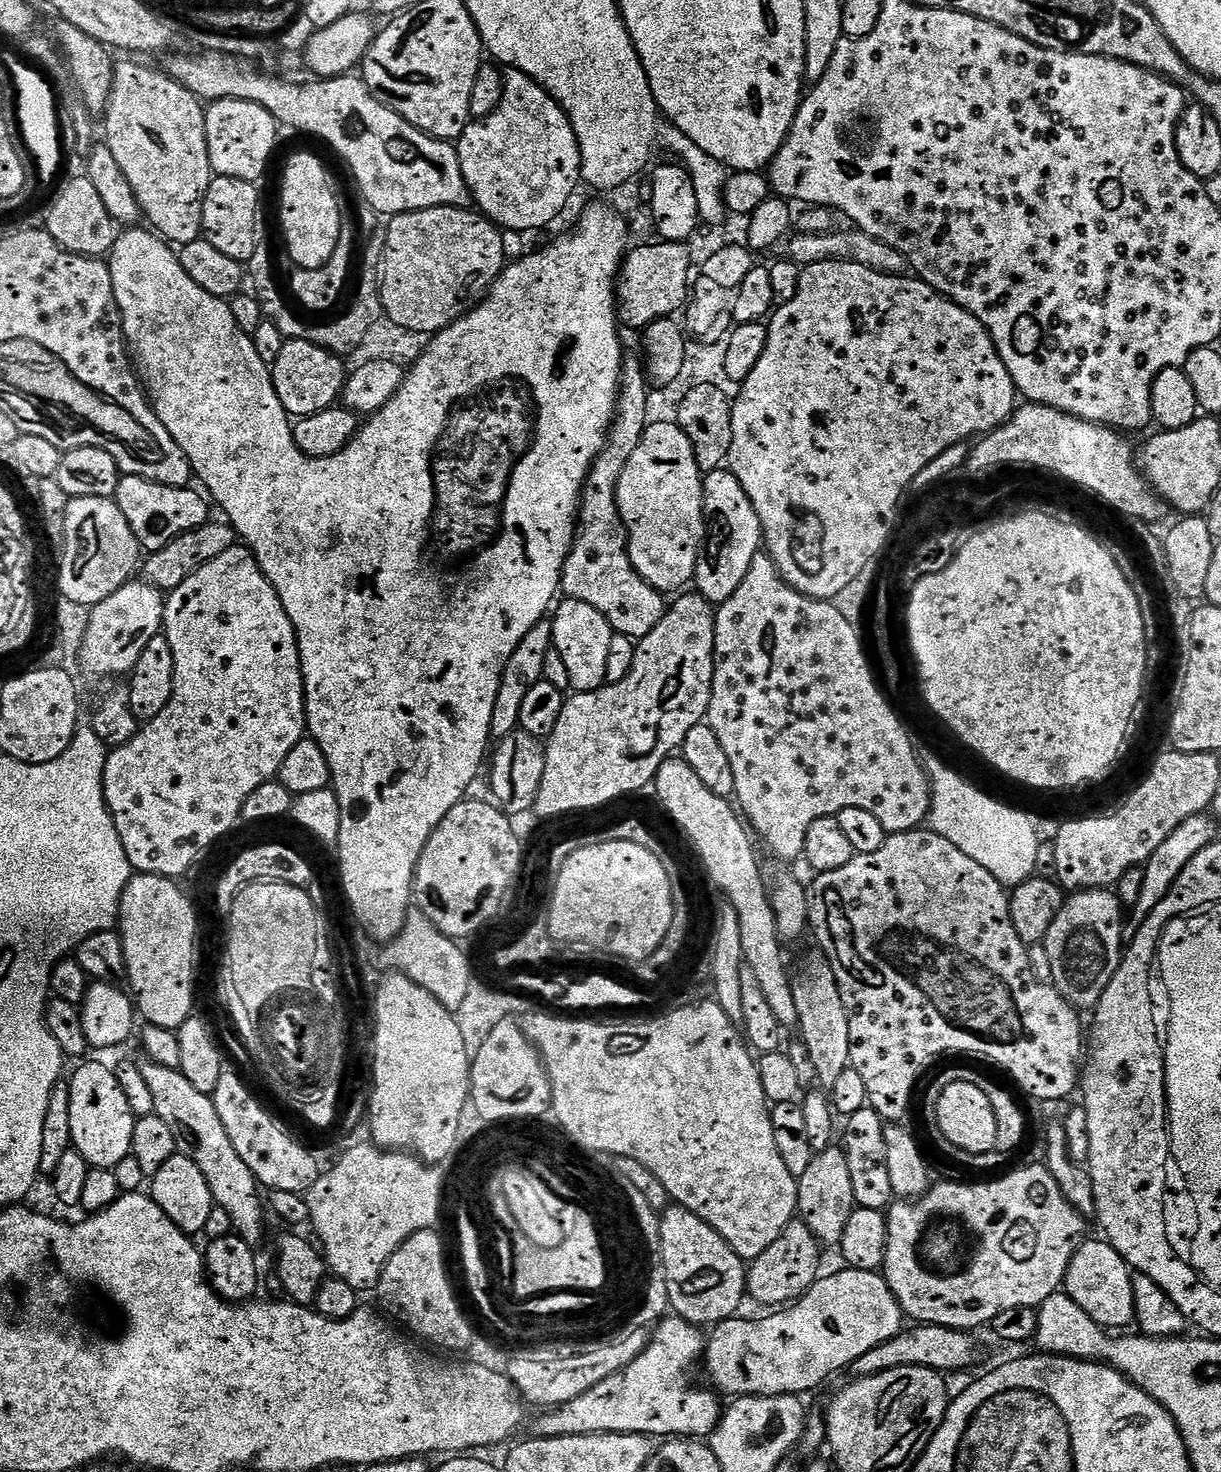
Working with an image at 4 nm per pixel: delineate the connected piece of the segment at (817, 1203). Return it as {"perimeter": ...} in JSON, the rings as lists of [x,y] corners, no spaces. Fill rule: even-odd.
{"perimeter":[[[831,1146],[815,1153],[806,1174],[799,1176],[796,1185],[798,1219],[806,1226],[810,1226],[810,1234],[814,1234],[814,1238],[818,1238],[821,1245],[839,1246],[842,1234],[846,1231],[846,1222],[850,1222],[850,1214],[857,1208],[854,1185],[850,1182],[850,1165],[846,1162],[843,1147]]]}

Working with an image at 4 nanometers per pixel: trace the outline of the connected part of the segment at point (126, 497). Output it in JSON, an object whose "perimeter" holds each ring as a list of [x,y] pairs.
{"perimeter":[[[121,475],[114,499],[116,505],[122,510],[126,522],[130,522],[130,530],[134,530],[141,549],[151,554],[174,542],[174,538],[190,530],[198,530],[198,526],[209,523],[209,501],[194,489],[195,487],[192,486],[175,488],[146,478]]]}

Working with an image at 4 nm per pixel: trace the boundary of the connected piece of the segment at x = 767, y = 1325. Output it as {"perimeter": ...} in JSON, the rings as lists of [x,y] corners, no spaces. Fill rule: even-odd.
{"perimeter":[[[845,1267],[833,1276],[821,1275],[816,1283],[783,1310],[762,1321],[744,1321],[737,1318],[724,1320],[711,1329],[702,1357],[702,1368],[708,1371],[711,1387],[721,1397],[737,1396],[795,1396],[812,1392],[824,1384],[835,1372],[851,1369],[862,1354],[890,1342],[899,1336],[906,1324],[900,1303],[880,1272],[863,1272]]]}

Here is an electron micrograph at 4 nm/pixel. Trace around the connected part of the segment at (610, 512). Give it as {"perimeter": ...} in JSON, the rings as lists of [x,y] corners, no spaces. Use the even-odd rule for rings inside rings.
{"perimeter":[[[629,351],[625,355],[620,382],[622,395],[618,401],[618,415],[608,433],[607,444],[588,472],[588,481],[580,498],[576,541],[564,563],[560,587],[567,599],[581,600],[594,606],[594,610],[606,618],[613,633],[631,636],[639,642],[643,636],[650,634],[650,630],[654,630],[654,626],[658,626],[658,622],[662,622],[666,611],[665,593],[644,581],[630,562],[628,531],[622,522],[616,497],[618,478],[622,478],[626,462],[630,462],[638,442],[642,442],[642,434],[648,429],[646,402],[650,387],[639,351]]]}

